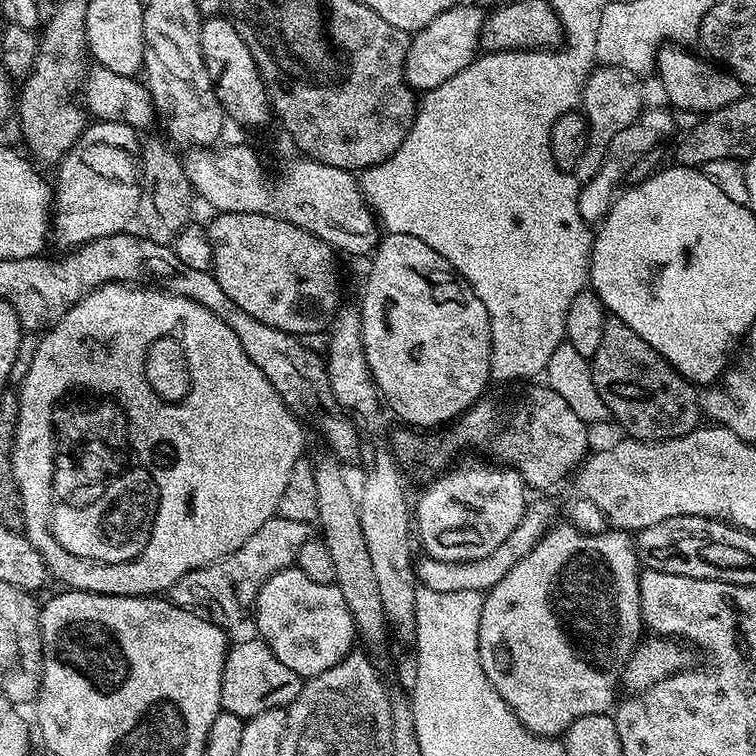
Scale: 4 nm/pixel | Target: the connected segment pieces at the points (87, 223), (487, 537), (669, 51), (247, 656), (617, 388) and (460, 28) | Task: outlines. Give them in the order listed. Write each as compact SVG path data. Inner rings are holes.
M101 120L85 127L78 142L58 165L60 177L54 180L54 211L50 221L50 236L60 250L79 248L81 244L94 238L106 238L118 234L129 227L128 223L137 219L140 210L140 165L138 153L142 147L137 129L122 122Z
M460 464L441 471L437 475L441 476L421 494L420 501L415 501L414 528L419 543L424 543L423 551L435 560L462 562L486 558L522 522L526 507L524 479L511 466L488 464Z
M665 46L656 55L655 75L660 75L660 88L673 109L681 108L684 112L703 114L713 112L730 102L738 102L746 94L743 82L723 67L717 66L703 55L695 56L687 52L684 46Z
M240 640L231 645L226 654L226 662L222 666L222 694L220 695L221 709L230 714L238 714L244 721L251 716L262 714L262 710L275 708L287 709L289 704L298 698L304 688L305 681L290 666L278 662L278 658L266 646L263 640Z
M615 318L605 319L602 330L602 343L598 350L590 358L590 367L594 386L602 398L602 402L608 408L609 417L617 420L625 428L627 435L634 440L669 440L678 438L687 432L693 432L702 420L702 396L697 385L673 368L650 342L642 342L626 322Z
M464 2L457 3L456 7L438 14L438 18L434 18L434 22L427 24L409 39L408 53L404 63L404 81L417 93L423 94L442 86L442 82L446 82L446 78L454 78L454 74L458 74L458 70L470 66L470 62L478 55L480 31L485 15L485 9L475 8L474 5L464 4Z

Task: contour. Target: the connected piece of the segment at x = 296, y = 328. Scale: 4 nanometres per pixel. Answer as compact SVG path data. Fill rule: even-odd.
M216 212L206 227L212 251L213 278L237 306L242 306L250 318L266 322L297 338L308 338L311 332L323 333L341 307L340 276L336 273L336 256L331 244L277 216L253 212Z

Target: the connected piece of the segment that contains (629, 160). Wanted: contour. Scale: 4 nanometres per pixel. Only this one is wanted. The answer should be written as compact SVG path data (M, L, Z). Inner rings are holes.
M647 107L639 119L626 126L621 133L614 134L609 145L606 146L605 157L602 158L598 173L580 187L578 210L585 223L596 224L604 219L605 214L612 207L612 201L615 200L620 180L622 182L627 177L628 171L637 164L643 153L657 147L662 142L659 140L664 139L673 130L674 122L671 116L673 113L669 109L666 110Z

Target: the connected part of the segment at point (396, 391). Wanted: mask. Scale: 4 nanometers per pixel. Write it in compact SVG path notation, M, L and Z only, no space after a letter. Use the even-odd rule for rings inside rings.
M389 232L377 243L370 259L372 259L372 265L368 268L368 281L364 284L364 297L358 301L358 307L360 309L360 337L366 354L368 369L373 382L376 383L376 391L382 397L383 403L387 407L388 404L392 407L393 414L398 419L405 420L408 423L405 425L411 426L413 429L436 428L439 424L444 423L447 425L459 418L465 410L471 408L481 396L485 395L487 388L484 387L490 384L492 331L490 330L490 318L486 314L486 306L482 306L478 294L474 294L474 290L454 271L450 262L446 262L446 258L442 258L442 254L438 254L438 250L430 250L430 246L426 246L426 242L422 242L422 238L413 238L410 234Z

